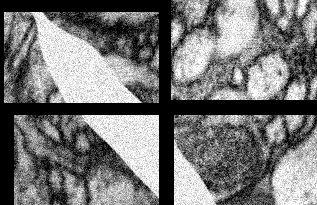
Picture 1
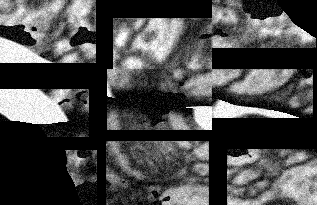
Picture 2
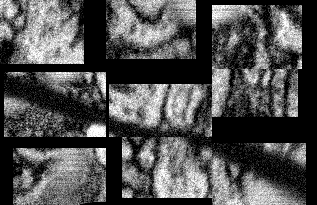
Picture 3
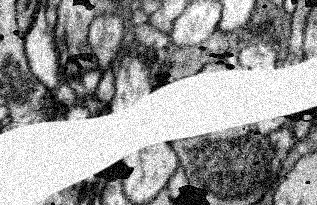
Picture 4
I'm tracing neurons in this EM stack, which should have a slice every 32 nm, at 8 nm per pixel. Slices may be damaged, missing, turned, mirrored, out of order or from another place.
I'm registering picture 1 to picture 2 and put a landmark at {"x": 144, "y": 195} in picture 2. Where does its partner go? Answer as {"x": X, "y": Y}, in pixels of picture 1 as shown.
{"x": 257, "y": 196}

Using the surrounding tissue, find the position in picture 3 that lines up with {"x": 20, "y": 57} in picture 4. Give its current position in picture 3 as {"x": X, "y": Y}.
{"x": 232, "y": 201}

